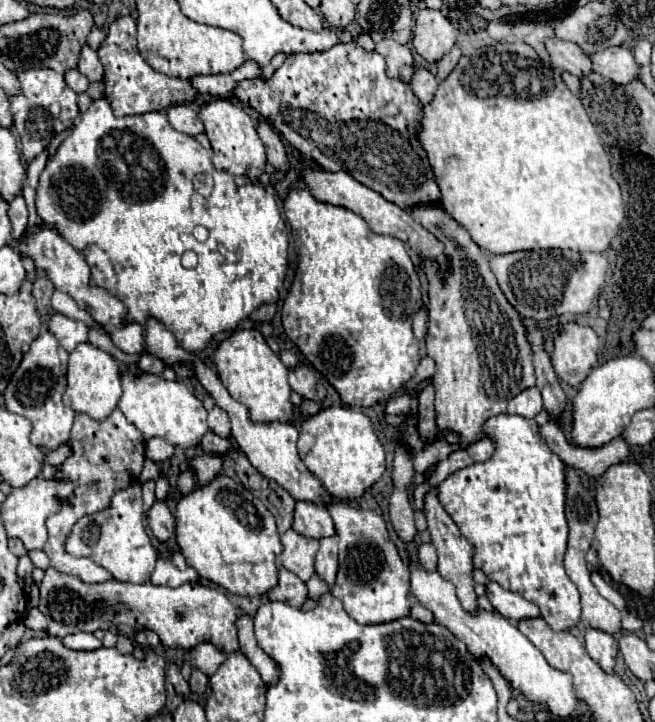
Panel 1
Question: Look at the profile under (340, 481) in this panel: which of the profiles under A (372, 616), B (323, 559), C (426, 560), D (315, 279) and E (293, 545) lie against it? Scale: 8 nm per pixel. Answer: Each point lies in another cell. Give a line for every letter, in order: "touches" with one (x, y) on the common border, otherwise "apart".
A: touches (343, 501)
B: apart
C: apart
D: touches (353, 407)
E: apart

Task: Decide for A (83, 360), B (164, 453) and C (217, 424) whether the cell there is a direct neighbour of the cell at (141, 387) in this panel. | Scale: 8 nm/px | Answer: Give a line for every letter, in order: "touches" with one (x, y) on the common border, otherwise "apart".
A: touches (121, 388)
B: touches (162, 438)
C: touches (207, 421)

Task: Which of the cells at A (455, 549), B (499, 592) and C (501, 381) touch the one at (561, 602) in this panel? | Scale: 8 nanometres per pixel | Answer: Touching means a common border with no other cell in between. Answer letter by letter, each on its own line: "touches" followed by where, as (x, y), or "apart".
A: touches (457, 527)
B: touches (518, 593)
C: touches (490, 418)

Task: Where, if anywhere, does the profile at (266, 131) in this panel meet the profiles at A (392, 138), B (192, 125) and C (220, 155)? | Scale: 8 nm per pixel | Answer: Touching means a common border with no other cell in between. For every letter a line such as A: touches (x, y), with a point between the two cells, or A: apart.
A: touches (274, 129)
B: apart
C: touches (260, 138)

